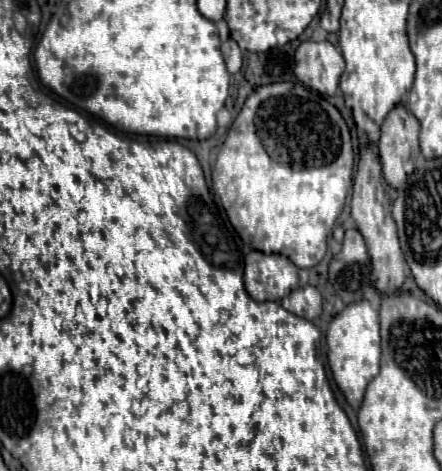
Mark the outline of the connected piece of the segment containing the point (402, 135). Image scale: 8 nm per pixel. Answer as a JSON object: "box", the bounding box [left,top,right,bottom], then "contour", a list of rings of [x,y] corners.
{"box":[379,105,421,187],"contour":[[[395,105],[395,109],[391,109],[391,113],[385,117],[383,125],[381,125],[381,137],[379,137],[379,157],[383,163],[383,177],[389,185],[393,187],[401,187],[403,181],[413,173],[415,169],[415,159],[419,157],[421,149],[419,149],[419,119],[415,115],[411,115],[403,105]]]}

